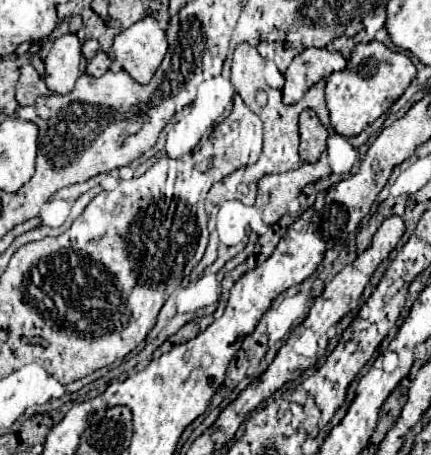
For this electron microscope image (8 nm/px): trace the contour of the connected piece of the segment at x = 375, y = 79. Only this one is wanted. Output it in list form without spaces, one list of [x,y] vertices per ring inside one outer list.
[[[373,40],[367,44],[357,44],[351,52],[351,58],[347,60],[345,70],[333,72],[327,80],[325,100],[335,132],[345,138],[361,134],[371,122],[375,122],[399,100],[415,74],[415,64],[405,54],[391,52],[383,42]]]

